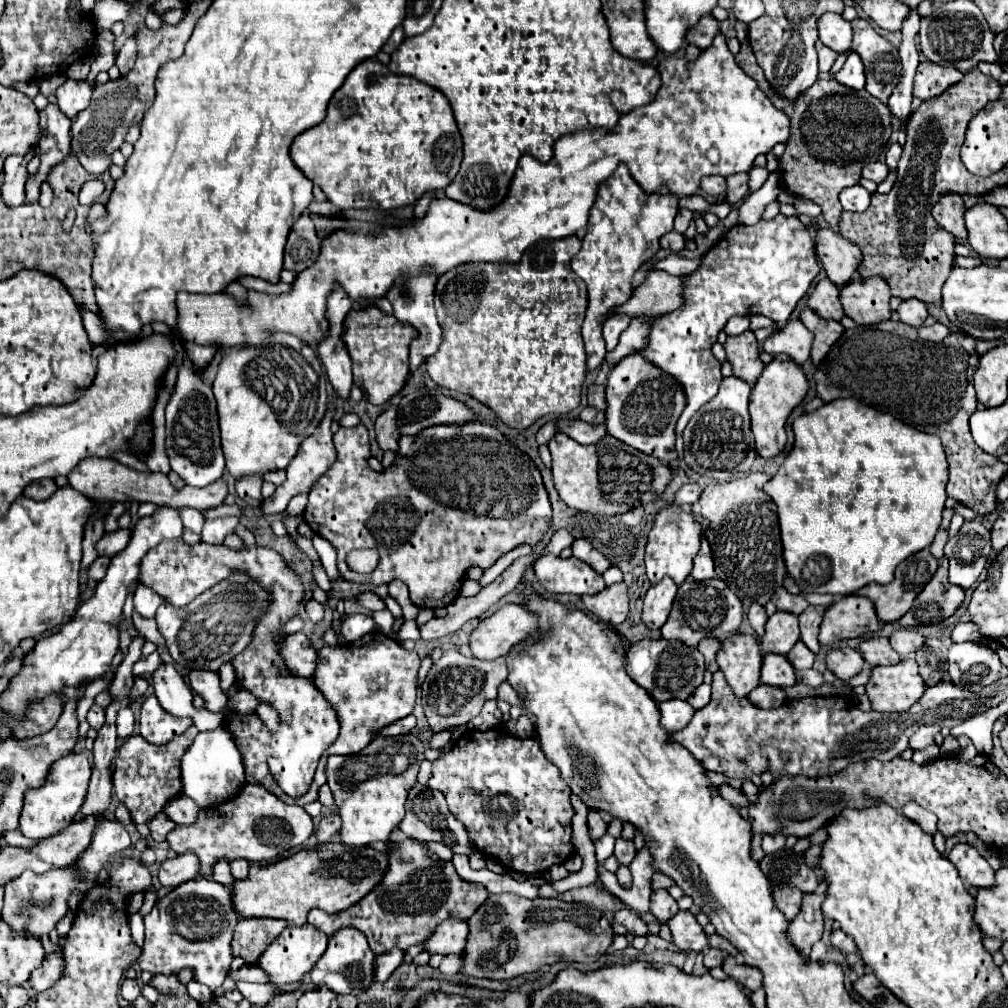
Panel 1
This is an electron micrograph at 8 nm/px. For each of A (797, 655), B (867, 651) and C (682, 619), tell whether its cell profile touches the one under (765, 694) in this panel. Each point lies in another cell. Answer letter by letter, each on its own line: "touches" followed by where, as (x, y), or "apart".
A: apart
B: apart
C: apart

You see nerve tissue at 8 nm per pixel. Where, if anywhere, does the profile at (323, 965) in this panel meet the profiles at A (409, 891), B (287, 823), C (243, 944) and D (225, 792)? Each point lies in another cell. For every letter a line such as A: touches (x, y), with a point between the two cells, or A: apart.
A: touches (361, 933)
B: apart
C: apart
D: apart

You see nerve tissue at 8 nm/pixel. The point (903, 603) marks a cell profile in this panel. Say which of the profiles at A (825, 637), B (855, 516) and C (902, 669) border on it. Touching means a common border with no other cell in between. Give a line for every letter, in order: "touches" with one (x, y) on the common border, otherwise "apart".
A: touches (873, 606)
B: touches (894, 572)
C: apart

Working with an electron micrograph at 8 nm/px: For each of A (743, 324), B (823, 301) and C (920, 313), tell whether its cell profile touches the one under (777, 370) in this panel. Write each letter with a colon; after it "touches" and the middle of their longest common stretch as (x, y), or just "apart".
A: apart
B: apart
C: apart

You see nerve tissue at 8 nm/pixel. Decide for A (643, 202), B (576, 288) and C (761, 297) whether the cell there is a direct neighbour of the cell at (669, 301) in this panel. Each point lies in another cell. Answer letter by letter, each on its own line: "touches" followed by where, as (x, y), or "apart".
A: touches (624, 303)
B: apart
C: touches (683, 302)

